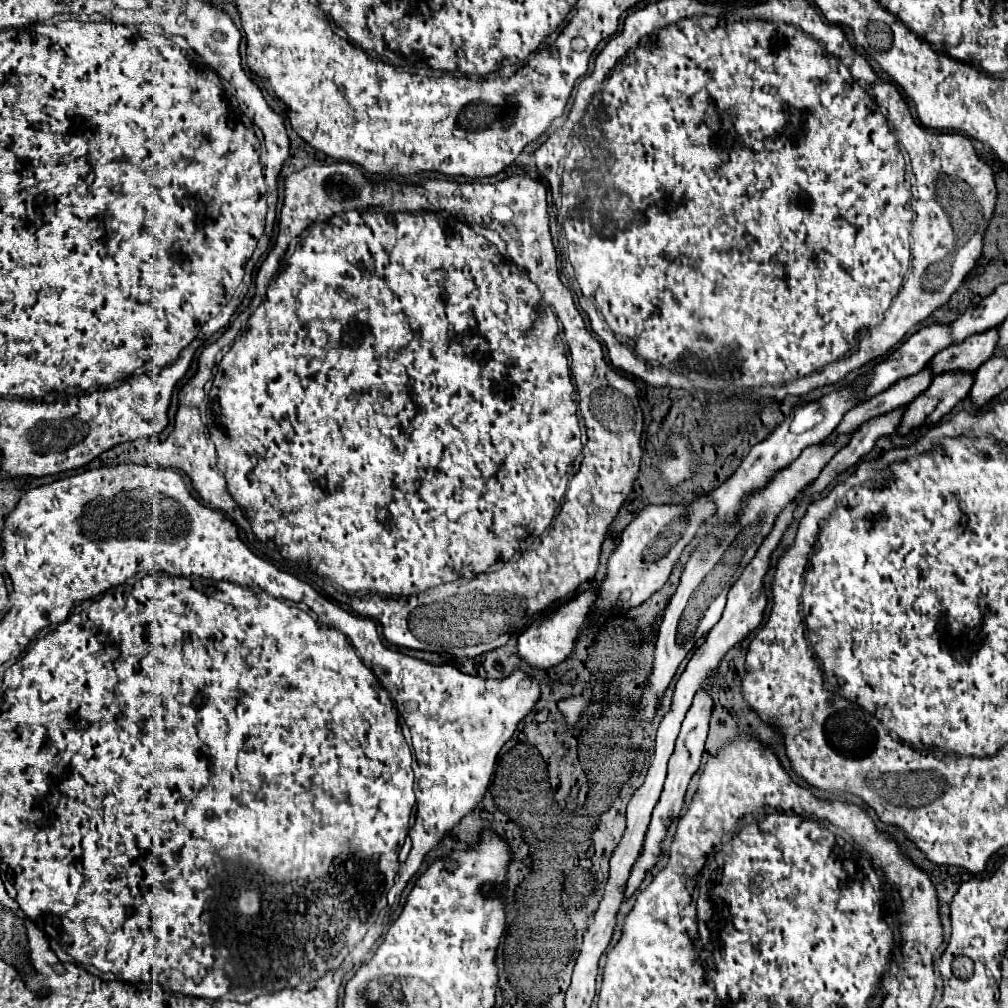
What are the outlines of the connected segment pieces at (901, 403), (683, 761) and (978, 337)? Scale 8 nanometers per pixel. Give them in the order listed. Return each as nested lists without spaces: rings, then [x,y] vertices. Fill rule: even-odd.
[[[929,365],[921,373],[915,373],[911,377],[903,377],[903,379],[895,381],[895,385],[885,389],[883,393],[859,403],[849,413],[845,413],[841,425],[835,429],[835,433],[831,437],[835,437],[837,433],[851,433],[851,431],[859,429],[859,425],[863,425],[871,417],[883,415],[883,413],[897,409],[897,407],[905,407],[919,393],[923,393],[931,385],[931,381],[933,381],[933,375],[931,375]]]
[[[697,691],[695,693],[695,699],[693,699],[693,705],[691,709],[687,711],[687,717],[681,725],[681,733],[677,737],[677,743],[675,743],[675,753],[671,755],[669,759],[669,771],[667,771],[667,779],[665,779],[665,787],[663,787],[663,793],[661,793],[661,799],[659,803],[655,805],[653,809],[653,815],[651,815],[651,823],[649,823],[649,829],[645,833],[645,841],[643,841],[643,849],[641,849],[641,855],[639,859],[635,861],[633,869],[631,869],[631,877],[627,881],[627,889],[625,889],[625,899],[629,899],[641,885],[641,881],[645,879],[645,873],[659,861],[661,857],[661,843],[667,835],[667,829],[671,825],[673,819],[679,817],[679,811],[683,807],[683,797],[685,797],[685,789],[691,781],[691,777],[695,775],[695,771],[699,769],[699,763],[701,763],[701,755],[703,755],[703,747],[705,747],[705,739],[707,739],[707,731],[709,731],[709,717],[711,717],[711,709],[713,709],[713,701],[709,697],[707,691]]]
[[[989,329],[985,333],[975,333],[961,343],[951,343],[947,349],[931,359],[931,369],[935,375],[945,371],[977,371],[997,349],[999,331]]]

